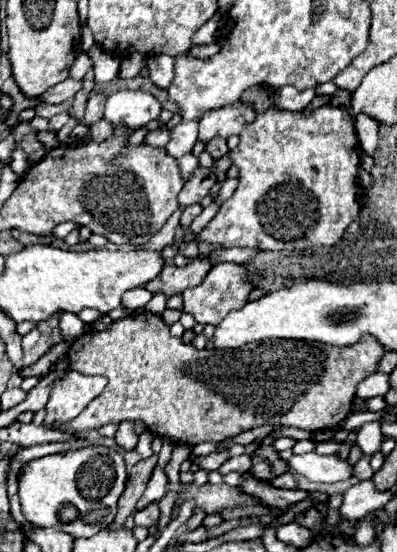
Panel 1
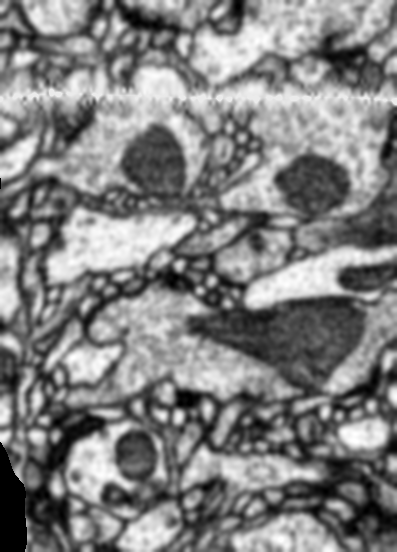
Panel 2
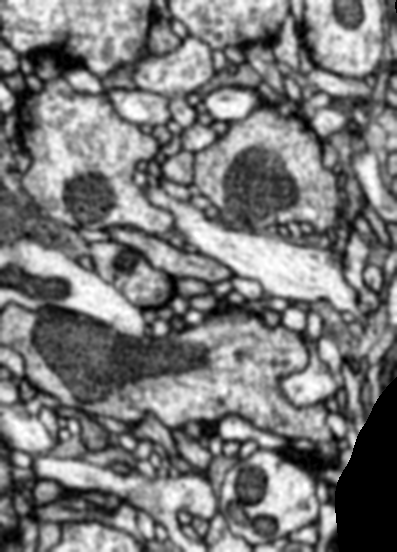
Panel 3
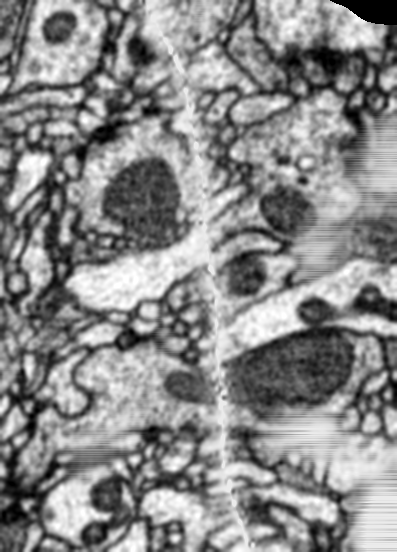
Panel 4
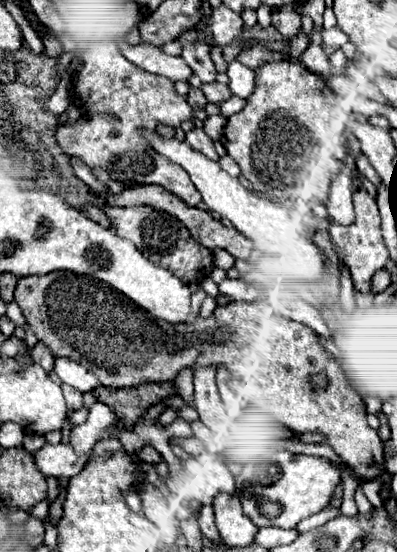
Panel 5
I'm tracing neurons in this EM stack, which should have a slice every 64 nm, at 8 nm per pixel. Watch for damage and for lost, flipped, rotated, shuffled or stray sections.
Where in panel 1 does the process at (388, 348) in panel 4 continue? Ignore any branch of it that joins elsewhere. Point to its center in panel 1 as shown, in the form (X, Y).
(388, 365)

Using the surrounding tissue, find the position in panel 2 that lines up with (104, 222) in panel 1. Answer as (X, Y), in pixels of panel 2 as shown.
(146, 188)

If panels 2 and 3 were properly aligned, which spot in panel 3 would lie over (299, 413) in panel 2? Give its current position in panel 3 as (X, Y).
(99, 428)

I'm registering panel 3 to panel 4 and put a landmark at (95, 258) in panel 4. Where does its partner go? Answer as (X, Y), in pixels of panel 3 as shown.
(302, 246)

